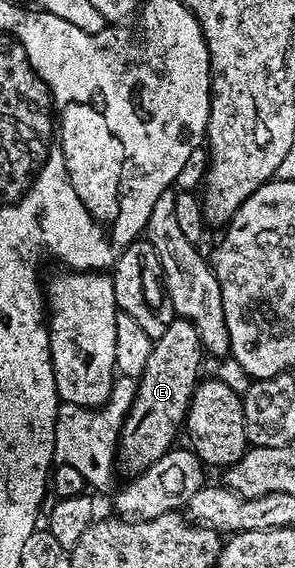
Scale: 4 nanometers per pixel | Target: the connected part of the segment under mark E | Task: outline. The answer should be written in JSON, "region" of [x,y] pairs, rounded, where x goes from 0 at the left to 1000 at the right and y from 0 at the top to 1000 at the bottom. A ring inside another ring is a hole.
{"region":[[[593,558],[590,567],[569,570],[569,585],[522,597],[515,627],[502,627],[488,655],[461,667],[447,718],[400,764],[393,820],[410,833],[414,827],[427,838],[478,833],[593,783],[590,769],[603,757],[610,764],[610,752],[631,741],[644,701],[678,671],[671,643],[685,630],[692,632],[692,618],[678,592],[654,570],[620,560]]]}

